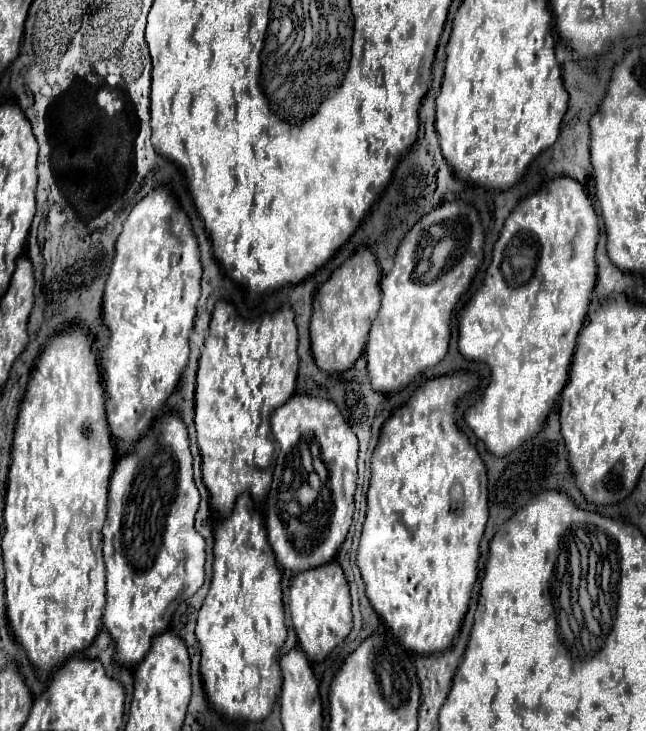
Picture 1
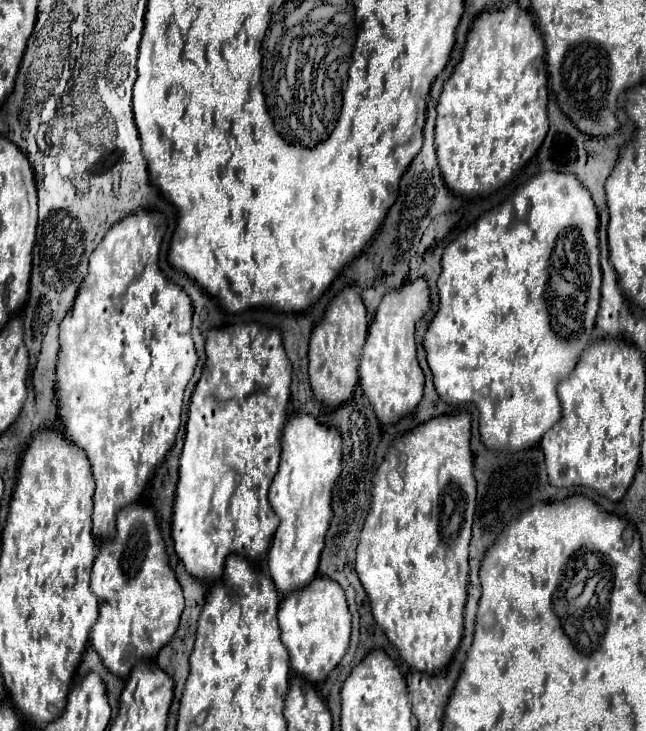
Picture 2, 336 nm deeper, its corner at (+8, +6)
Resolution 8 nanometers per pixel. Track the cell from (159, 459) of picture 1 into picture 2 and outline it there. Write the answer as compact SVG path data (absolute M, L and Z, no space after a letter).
M134 503L128 509L120 511L116 527L118 527L118 537L112 543L104 541L100 545L100 555L96 557L94 567L92 567L90 585L92 585L92 593L98 597L98 619L92 625L90 643L100 655L104 667L112 675L126 679L132 667L136 665L136 661L154 659L158 651L166 643L170 643L170 639L174 637L178 629L180 615L184 611L184 597L182 597L180 583L176 581L172 569L168 567L166 549L164 549L164 541L158 531L154 509L144 503Z

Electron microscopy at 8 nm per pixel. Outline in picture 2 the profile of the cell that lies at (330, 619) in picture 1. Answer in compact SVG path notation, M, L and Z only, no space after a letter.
M316 577L308 587L286 595L278 611L282 643L290 653L290 667L308 683L322 683L342 661L350 643L350 611L344 591L332 579Z

